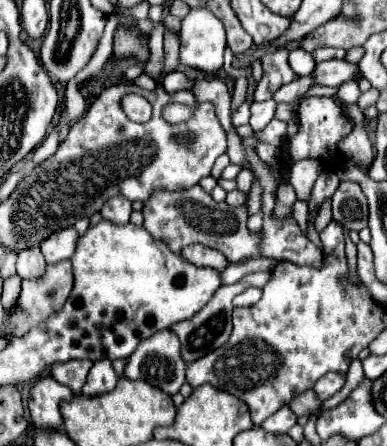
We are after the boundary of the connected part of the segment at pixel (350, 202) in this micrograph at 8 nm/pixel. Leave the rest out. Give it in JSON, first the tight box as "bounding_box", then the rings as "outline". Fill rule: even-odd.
{"bounding_box":[332,183,368,231],"outline":[[[340,183],[338,191],[332,197],[334,221],[342,223],[348,229],[360,231],[368,225],[368,201],[358,183]]]}

